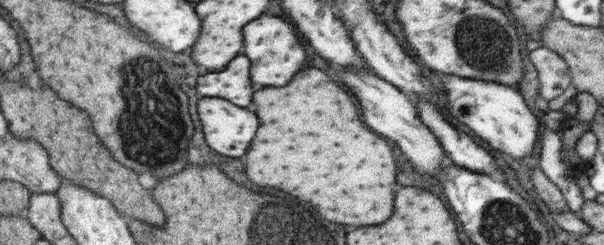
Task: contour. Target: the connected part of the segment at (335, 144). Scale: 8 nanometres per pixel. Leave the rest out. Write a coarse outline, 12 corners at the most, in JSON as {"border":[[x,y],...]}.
{"border":[[317,68],[257,92],[257,184],[329,222],[393,214],[395,156]]}

